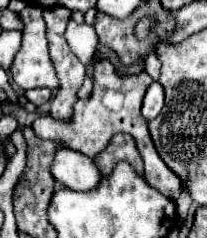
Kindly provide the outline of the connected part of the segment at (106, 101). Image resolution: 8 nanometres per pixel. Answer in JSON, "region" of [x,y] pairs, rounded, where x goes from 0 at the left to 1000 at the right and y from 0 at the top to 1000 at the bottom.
{"region":[[[488,252],[459,269],[459,311],[449,311],[449,387],[440,387],[440,412],[430,420],[382,420],[362,429],[362,454],[353,454],[353,487],[333,513],[285,513],[246,487],[188,487],[169,513],[159,513],[159,555],[188,571],[188,580],[227,580],[227,588],[266,588],[266,597],[295,597],[304,613],[343,622],[343,630],[372,630],[430,664],[449,664],[459,647],[478,647],[517,597],[575,563],[575,555],[614,555],[652,580],[662,597],[662,630],[671,647],[691,655],[691,681],[700,681],[700,739],[710,739],[710,765],[729,765],[729,782],[749,782],[778,815],[797,815],[807,832],[826,840],[855,840],[865,832],[865,748],[797,697],[797,681],[768,664],[739,597],[729,597],[729,571],[720,571],[720,546],[710,546],[710,504],[681,487],[681,420],[700,403],[700,378],[710,361],[729,353],[739,336],[681,303],[671,319],[633,319],[633,328],[585,328],[565,319],[565,303],[546,294],[546,277],[517,261],[517,252]]]}

